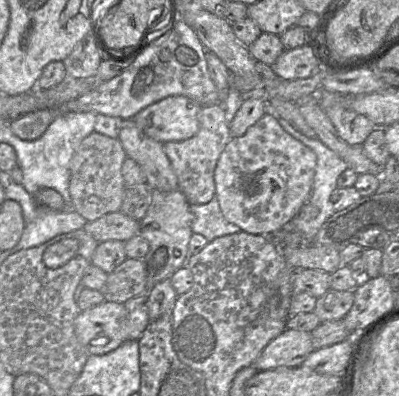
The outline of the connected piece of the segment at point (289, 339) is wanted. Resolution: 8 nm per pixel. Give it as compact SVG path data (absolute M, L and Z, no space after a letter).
M286 328L262 350L251 366L259 372L300 367L314 350L311 332Z

